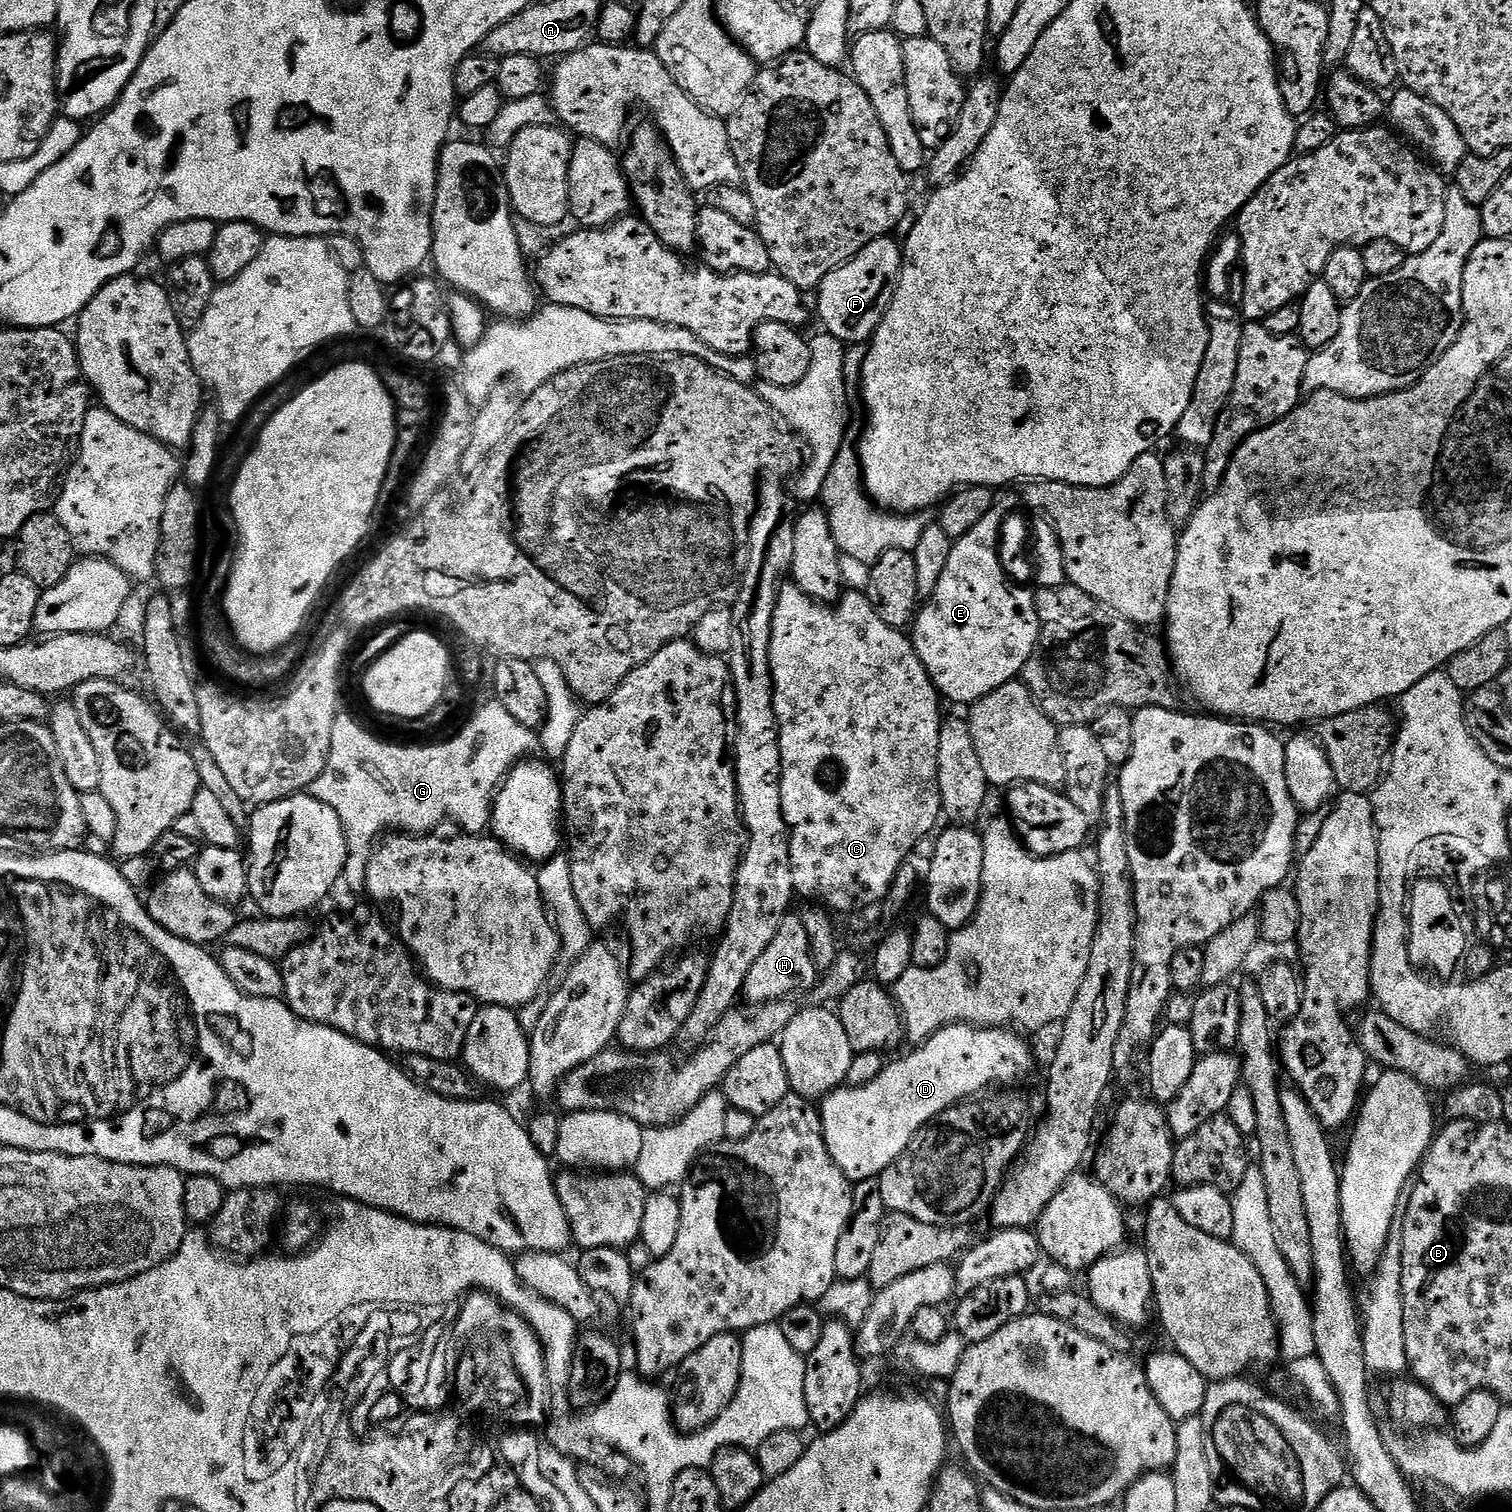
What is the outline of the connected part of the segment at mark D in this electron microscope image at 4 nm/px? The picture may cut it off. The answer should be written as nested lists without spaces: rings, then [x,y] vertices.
[[[948,1024],[944,1028],[939,1028],[936,1033],[928,1040],[923,1041],[919,1046],[913,1050],[909,1056],[904,1056],[901,1060],[885,1063],[882,1074],[878,1074],[878,1078],[874,1078],[865,1084],[858,1084],[855,1086],[841,1086],[829,1096],[823,1097],[822,1103],[819,1105],[820,1120],[824,1123],[824,1141],[826,1142],[830,1154],[834,1158],[836,1165],[841,1168],[849,1180],[859,1182],[859,1180],[868,1180],[879,1177],[880,1173],[884,1172],[890,1165],[892,1165],[897,1158],[910,1146],[910,1142],[918,1135],[924,1125],[935,1118],[938,1114],[942,1114],[947,1108],[952,1108],[969,1098],[975,1097],[977,1094],[983,1093],[984,1087],[987,1084],[996,1084],[999,1080],[1012,1080],[1016,1076],[1016,1072],[1028,1072],[1032,1068],[1032,1048],[1019,1036],[1019,1031],[1009,1030],[1004,1026],[977,1026],[975,1024]]]

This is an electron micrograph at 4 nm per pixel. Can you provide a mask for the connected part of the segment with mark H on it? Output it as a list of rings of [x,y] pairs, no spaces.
[[[790,914],[784,924],[774,934],[774,942],[766,946],[762,958],[754,962],[750,974],[746,974],[743,995],[749,996],[749,1001],[758,1004],[767,1004],[769,1000],[782,1000],[791,997],[800,987],[811,990],[818,983],[818,969],[814,958],[811,956],[811,938],[799,915]]]

